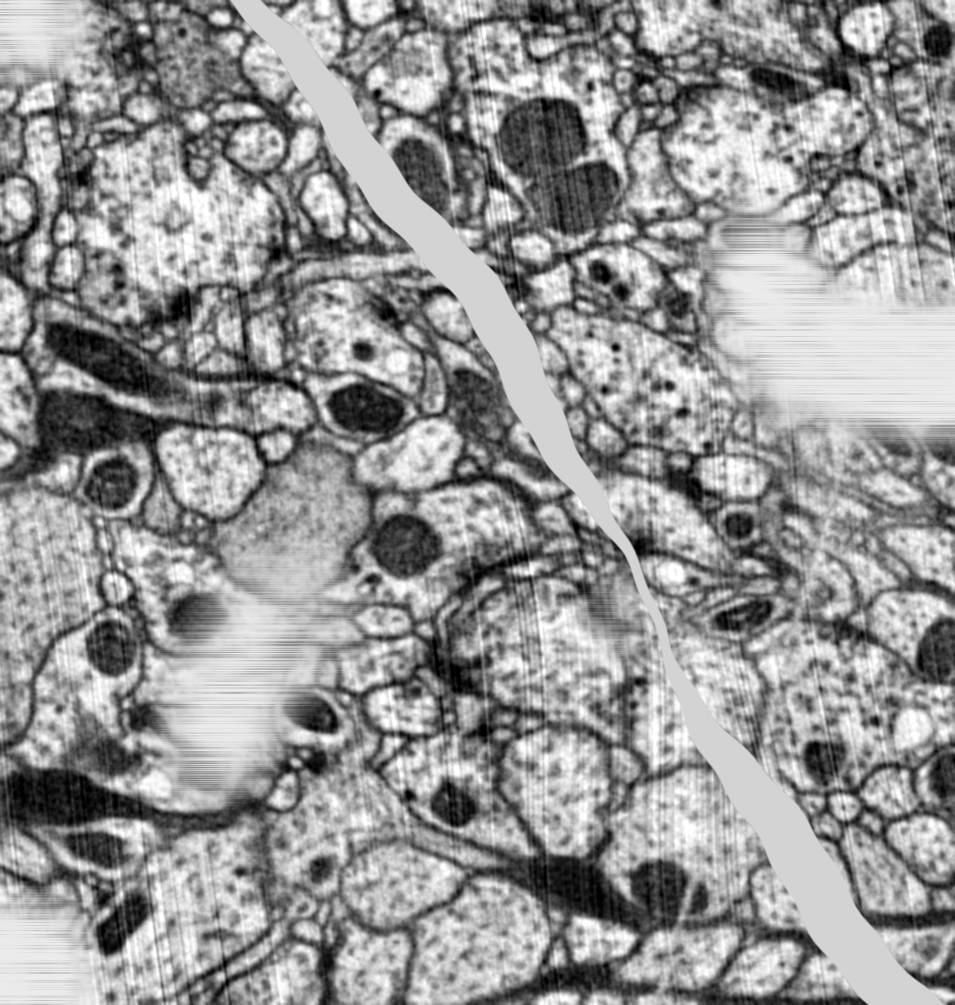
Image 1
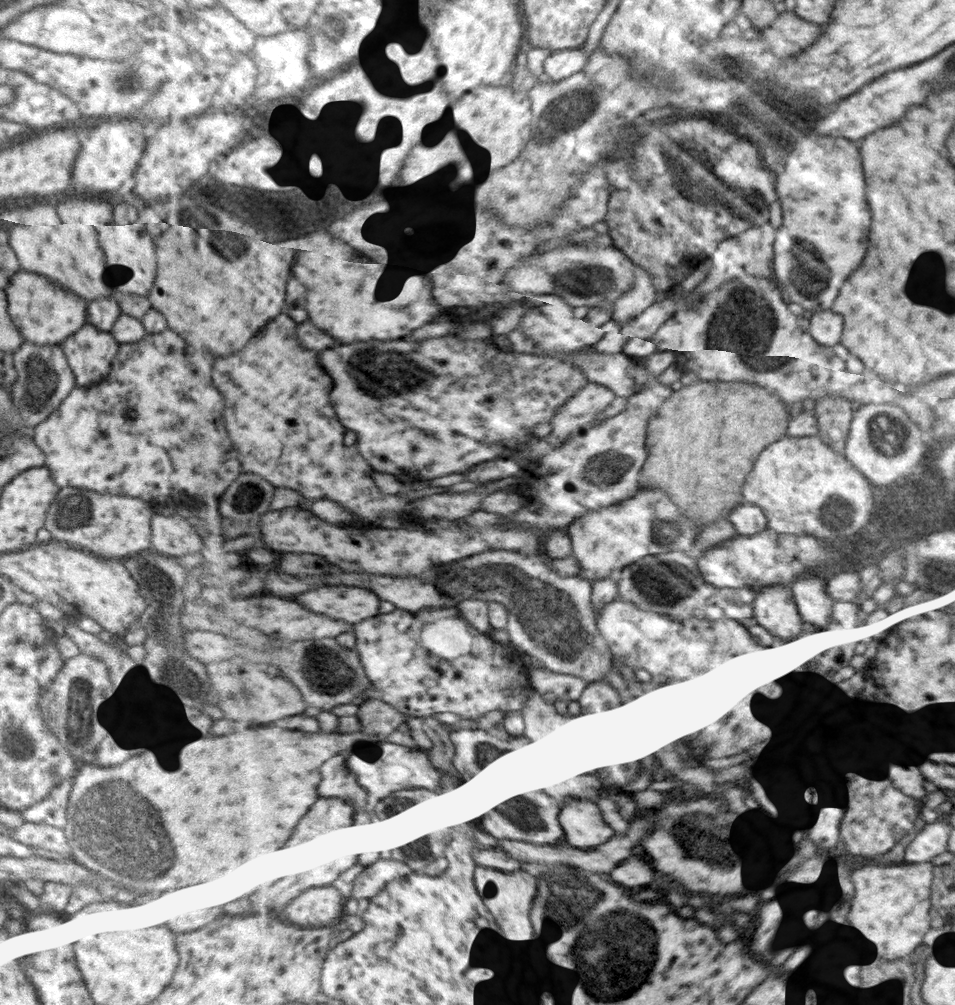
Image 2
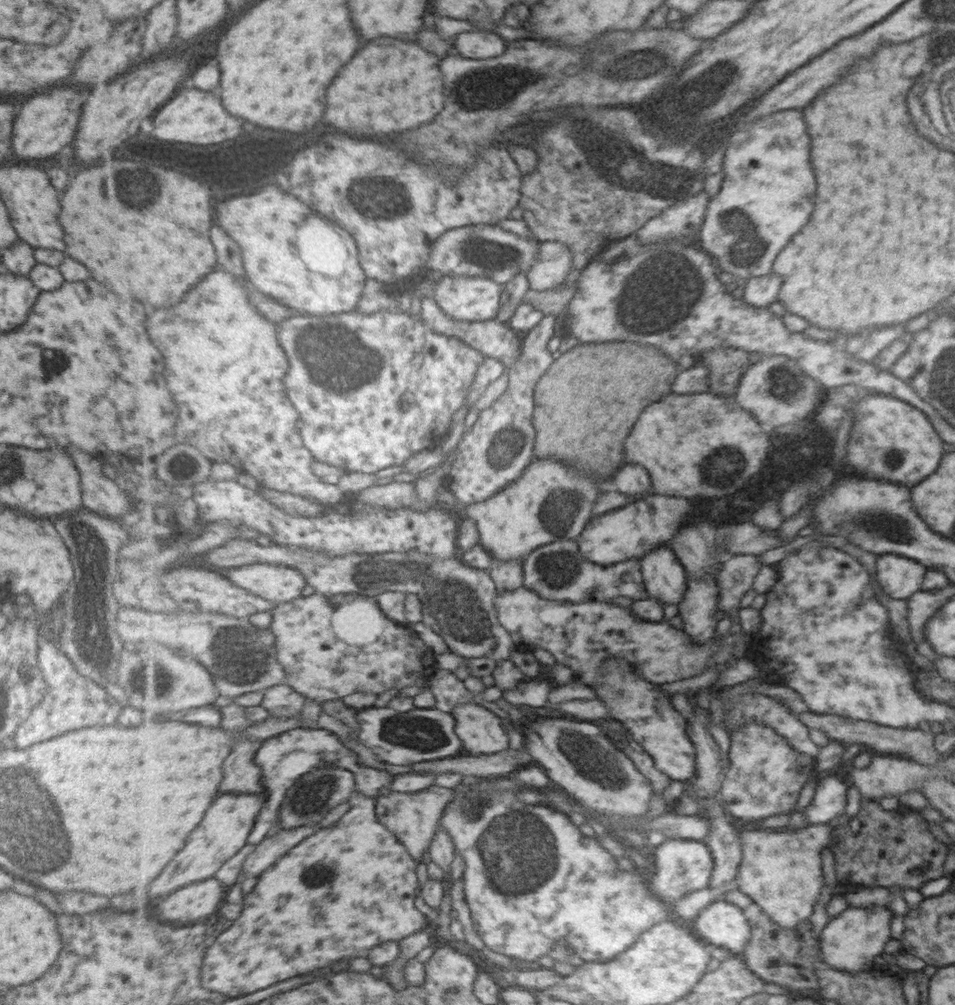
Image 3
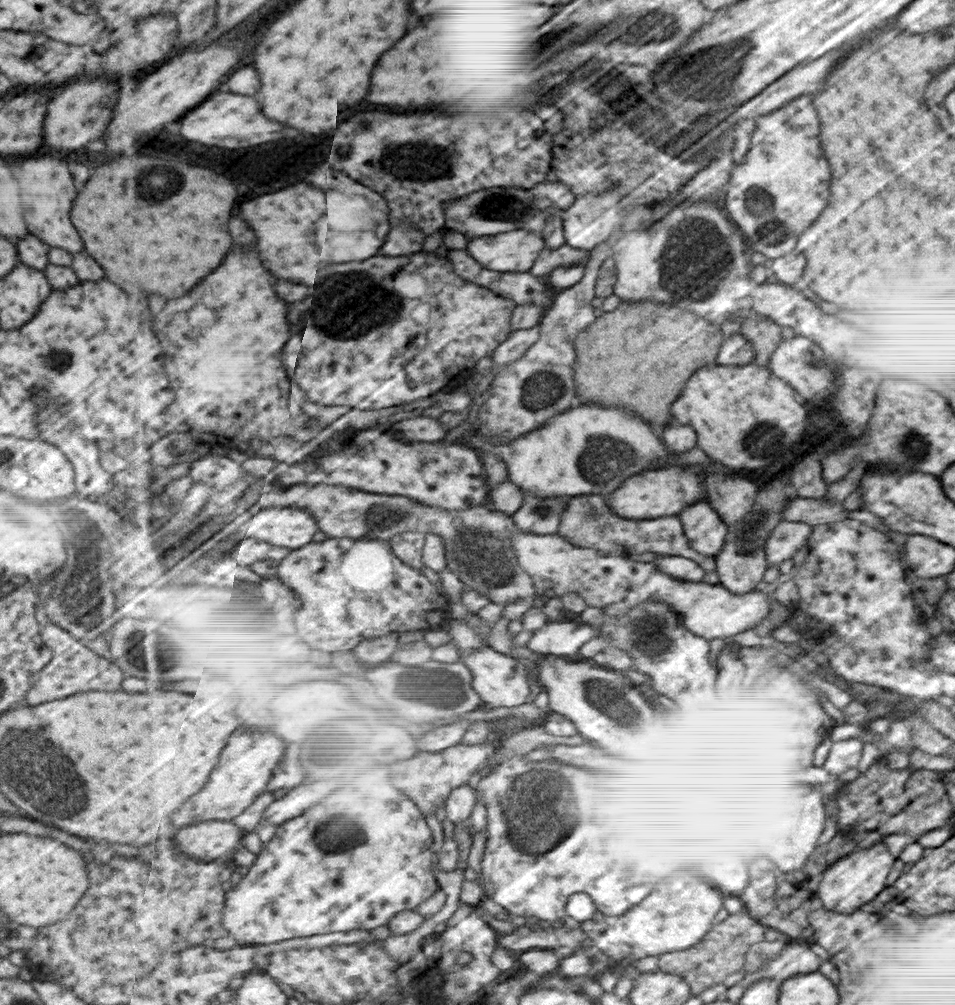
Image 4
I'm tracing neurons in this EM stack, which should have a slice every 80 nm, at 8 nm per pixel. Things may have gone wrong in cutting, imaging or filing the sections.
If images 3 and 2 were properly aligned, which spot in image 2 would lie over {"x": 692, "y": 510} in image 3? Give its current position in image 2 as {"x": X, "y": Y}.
{"x": 806, "y": 551}

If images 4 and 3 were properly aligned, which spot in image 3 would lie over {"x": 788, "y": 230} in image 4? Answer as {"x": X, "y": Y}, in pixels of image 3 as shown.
{"x": 764, "y": 249}

